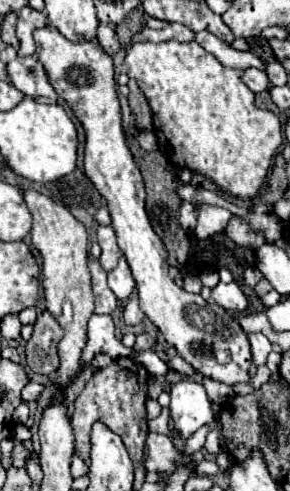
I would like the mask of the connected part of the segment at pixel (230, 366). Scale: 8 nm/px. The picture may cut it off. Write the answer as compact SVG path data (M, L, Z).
M53 25L35 29L37 59L43 63L49 83L57 91L59 99L67 103L73 115L79 119L85 131L85 175L93 181L95 189L105 197L111 225L117 233L119 247L137 281L139 301L143 313L155 323L165 341L177 349L177 353L195 367L203 377L235 387L237 381L251 383L251 345L247 333L241 329L237 317L213 301L201 299L201 295L187 293L177 287L167 275L167 249L153 231L145 213L145 187L141 171L133 161L133 155L125 143L121 127L121 109L117 99L117 83L113 79L113 59L103 47L91 41L69 41Z

